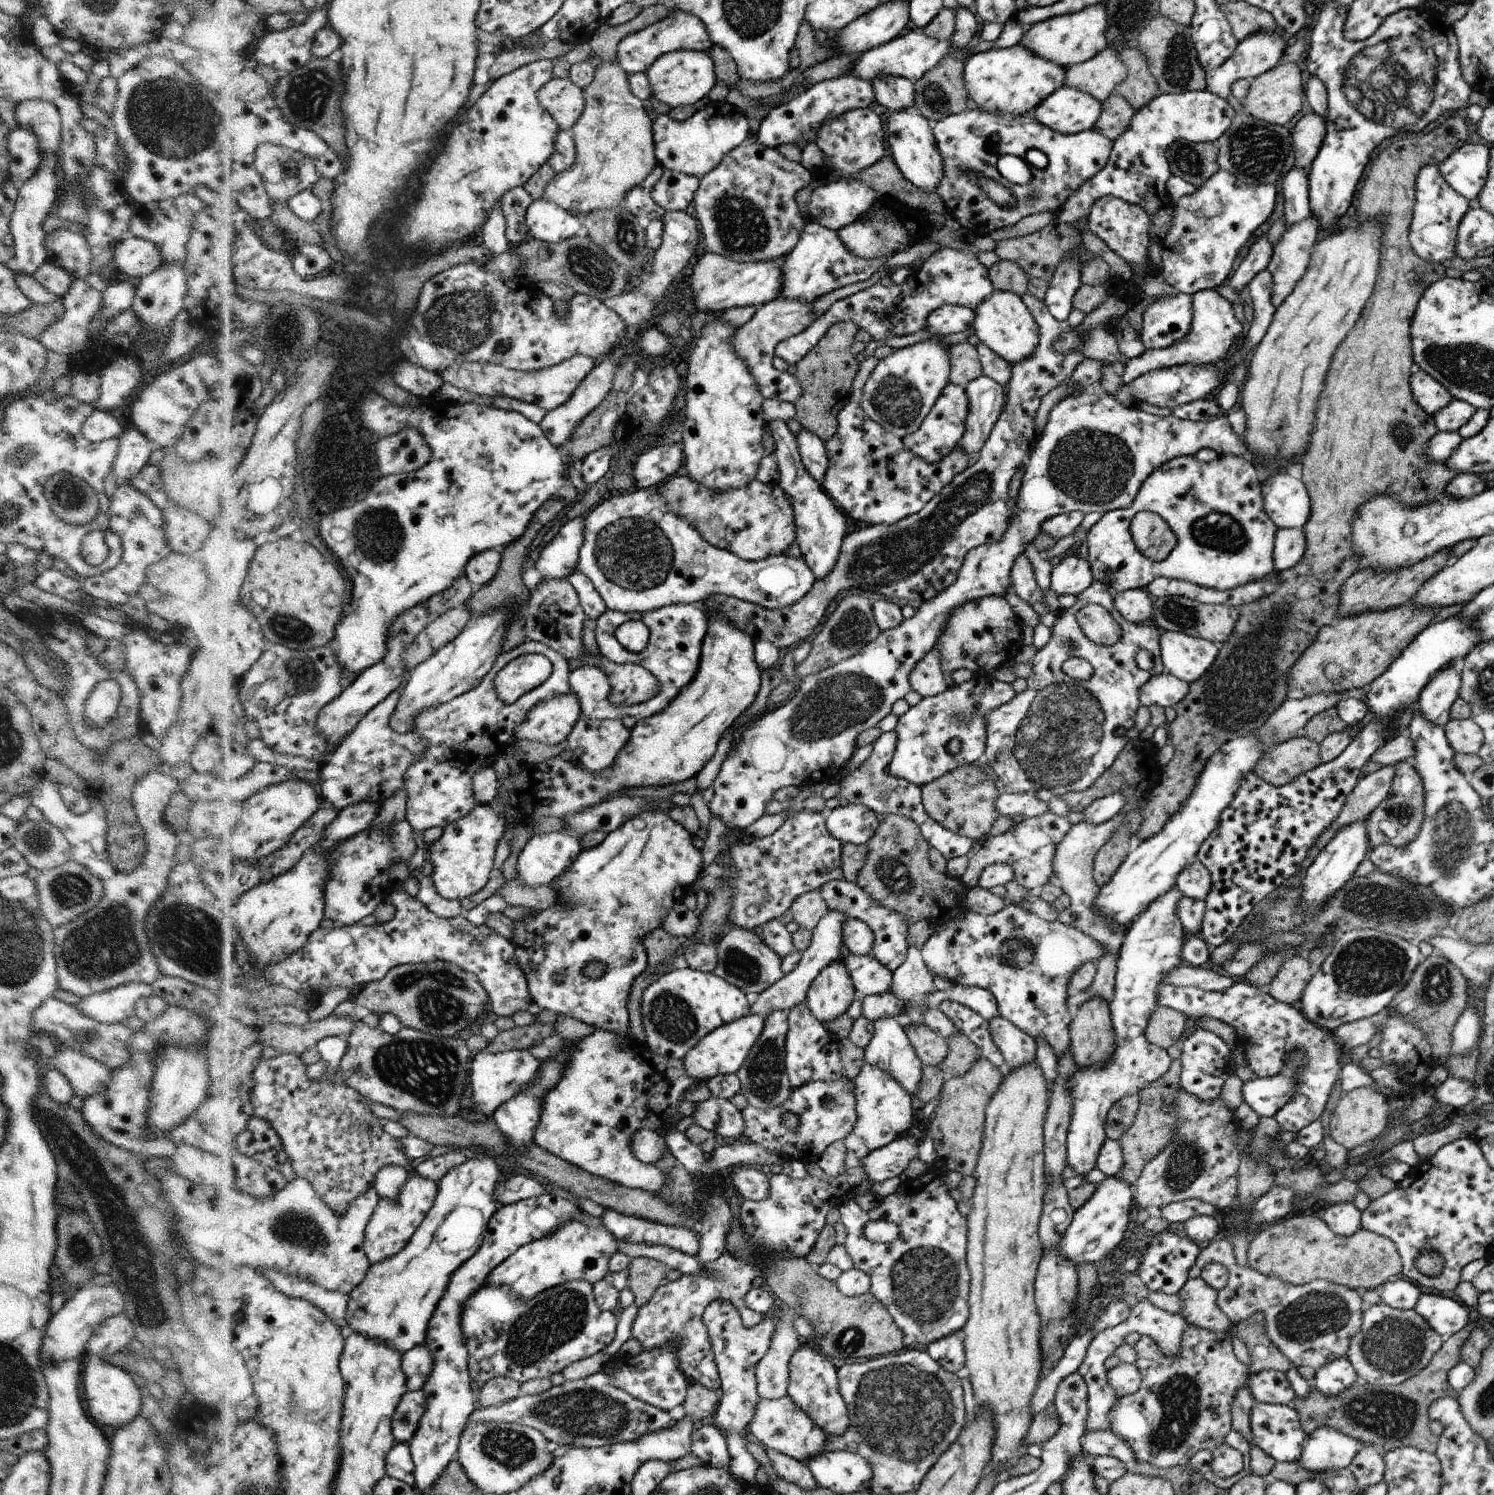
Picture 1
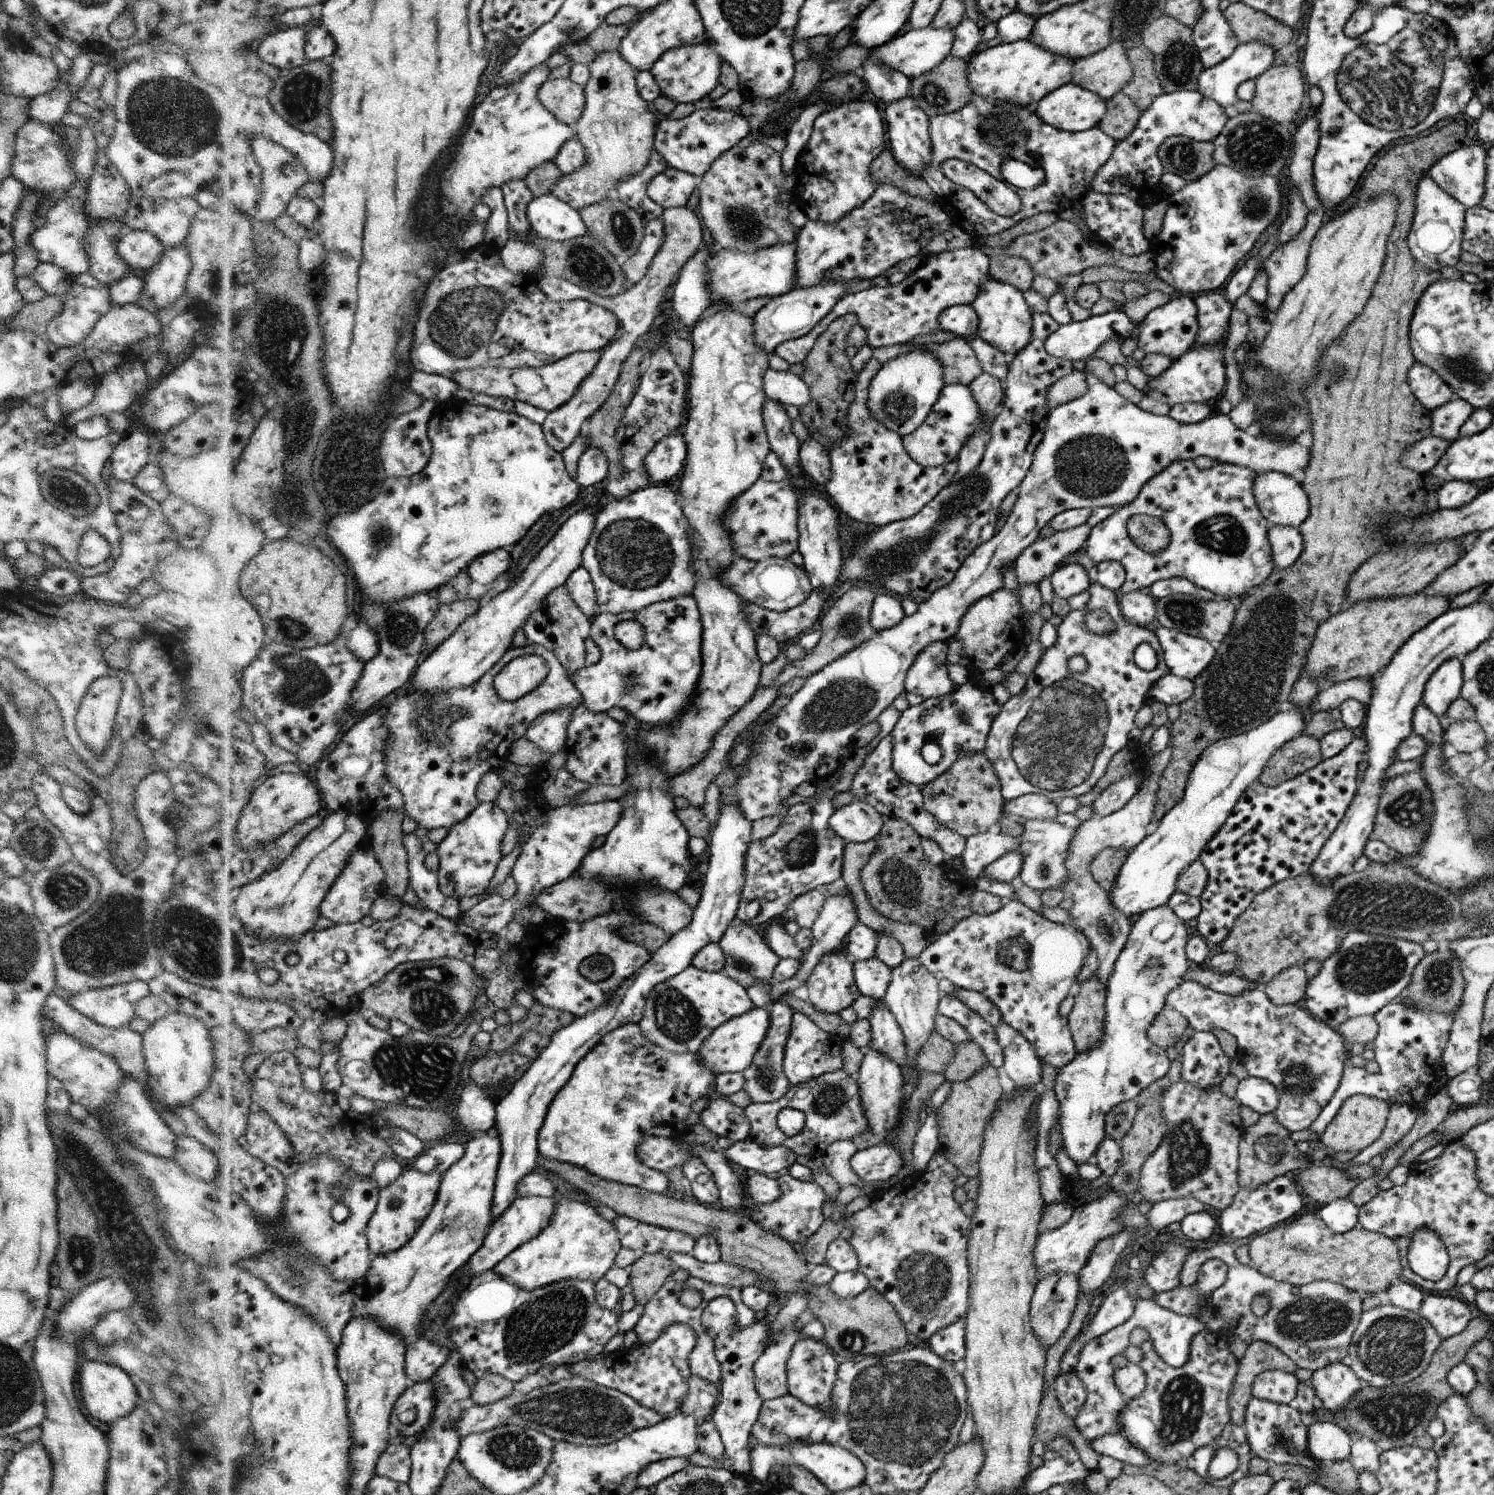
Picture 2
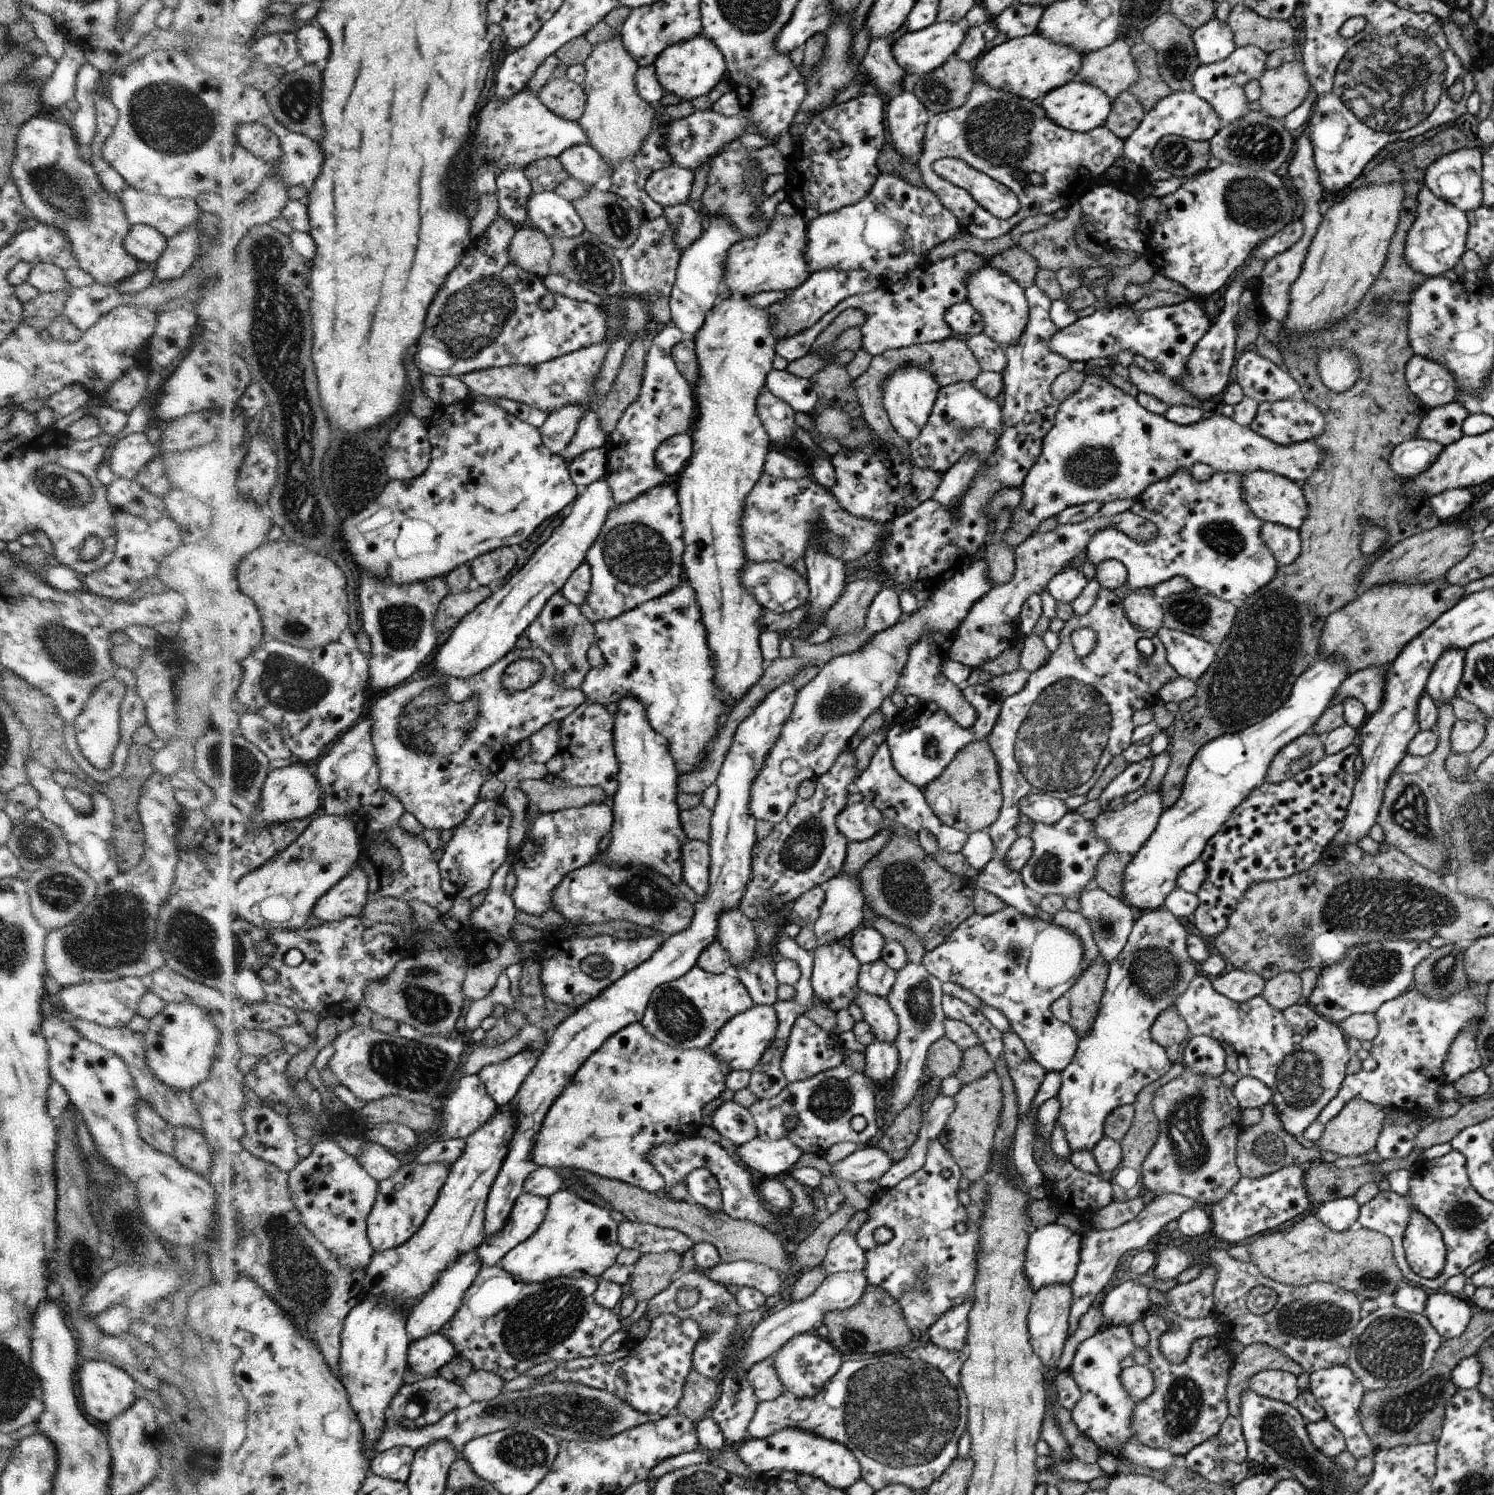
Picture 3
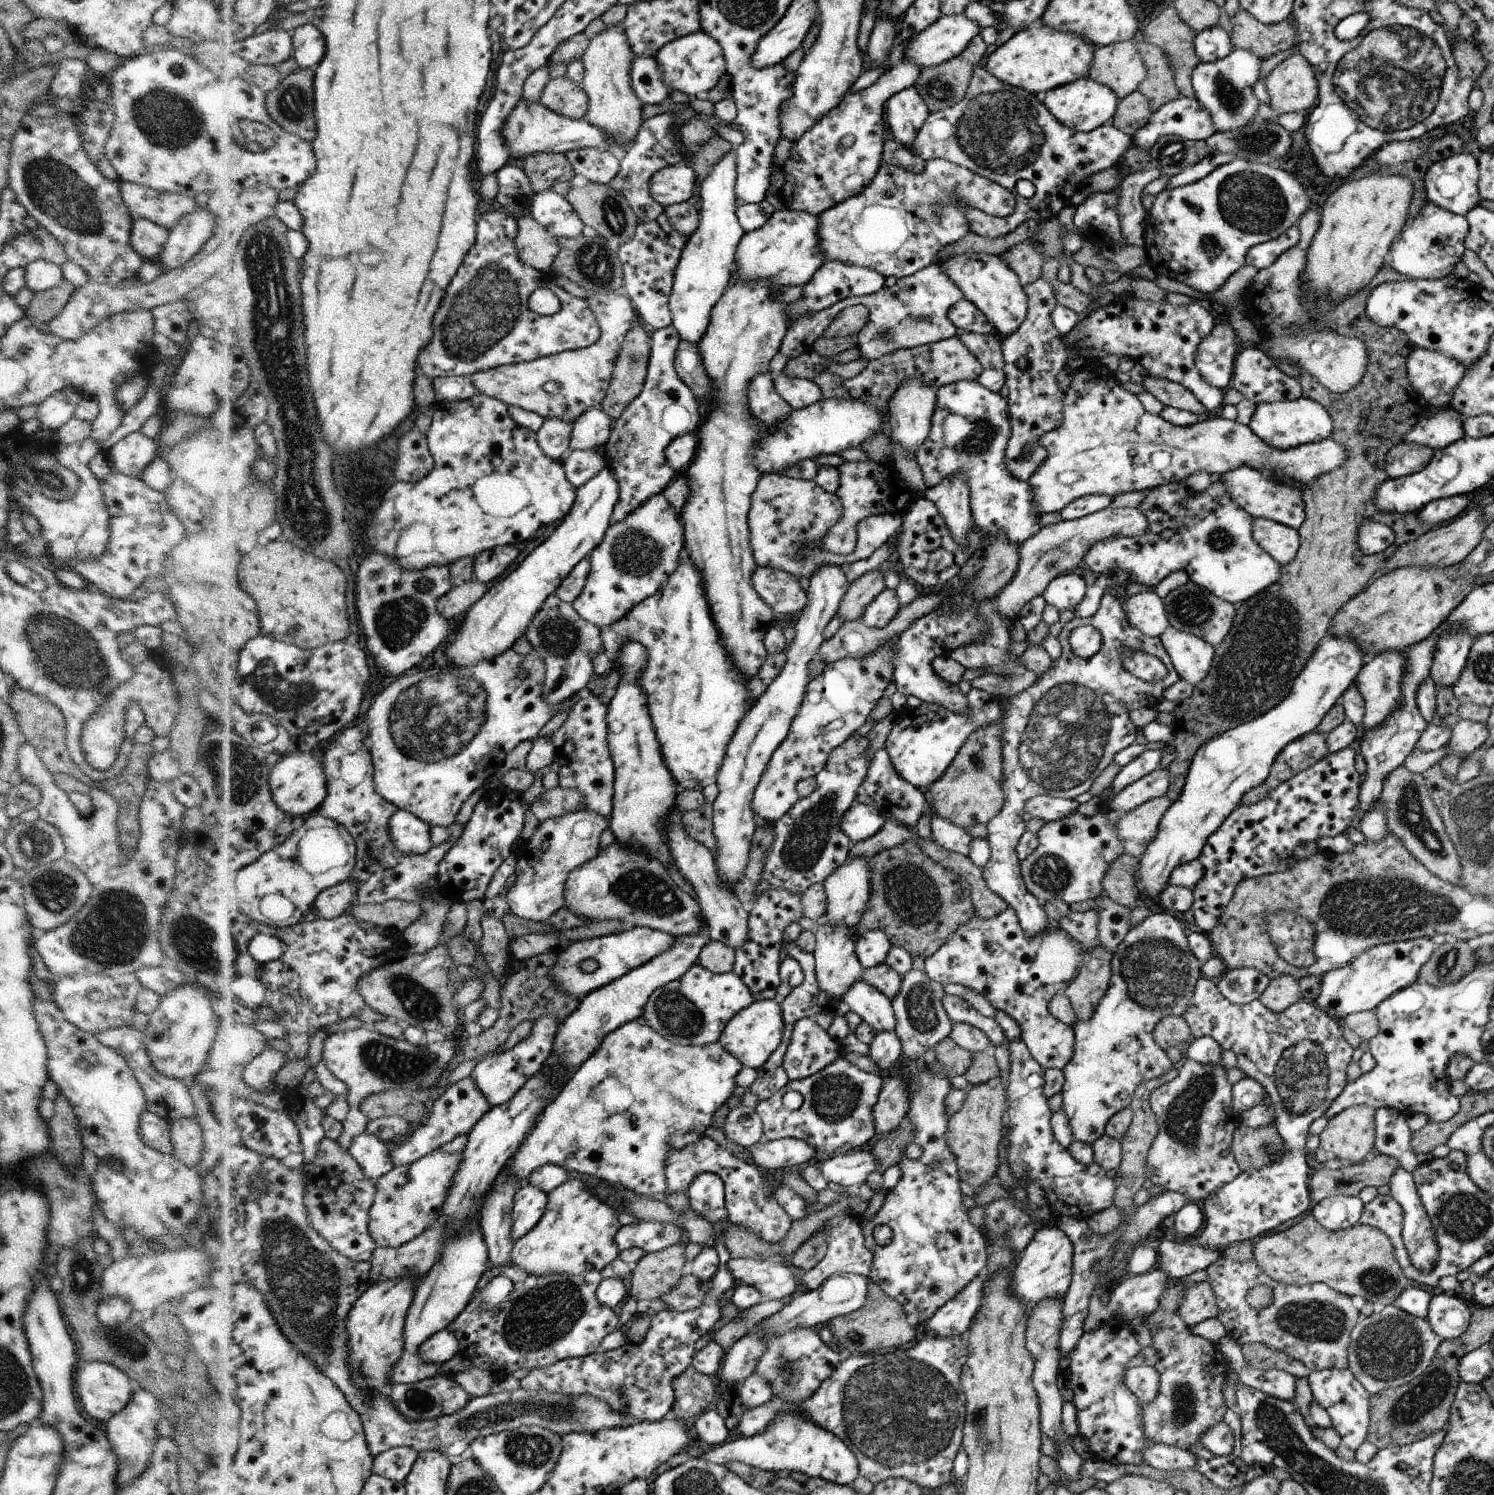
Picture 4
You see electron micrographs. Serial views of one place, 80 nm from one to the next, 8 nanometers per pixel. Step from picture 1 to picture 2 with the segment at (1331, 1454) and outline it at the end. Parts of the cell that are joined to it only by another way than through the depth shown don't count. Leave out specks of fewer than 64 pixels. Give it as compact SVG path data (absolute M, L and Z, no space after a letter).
M1312 1422L1308 1425L1309 1450L1312 1458L1323 1465L1326 1462L1346 1460L1350 1456L1350 1436L1340 1426L1332 1422Z

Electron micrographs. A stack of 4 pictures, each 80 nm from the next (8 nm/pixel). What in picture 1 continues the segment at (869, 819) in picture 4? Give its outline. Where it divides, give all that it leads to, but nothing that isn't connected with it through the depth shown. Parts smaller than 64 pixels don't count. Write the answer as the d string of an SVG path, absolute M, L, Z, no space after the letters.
M844 804L825 815L830 835L842 844L867 844L879 828L874 810L862 804Z

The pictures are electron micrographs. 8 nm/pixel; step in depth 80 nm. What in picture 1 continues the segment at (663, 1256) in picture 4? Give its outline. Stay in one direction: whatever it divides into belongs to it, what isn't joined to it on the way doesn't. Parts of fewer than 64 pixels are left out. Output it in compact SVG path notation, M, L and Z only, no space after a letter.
M634 1258L628 1269L628 1289L636 1297L634 1305L640 1309L649 1304L664 1280L664 1263L652 1258Z

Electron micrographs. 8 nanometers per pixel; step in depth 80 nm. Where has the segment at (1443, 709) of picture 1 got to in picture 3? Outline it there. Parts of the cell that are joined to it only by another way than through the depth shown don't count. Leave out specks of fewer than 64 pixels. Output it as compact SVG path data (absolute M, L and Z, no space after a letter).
M1450 648L1444 650L1427 682L1426 692L1434 702L1449 702L1456 696L1456 690L1462 681L1466 650Z

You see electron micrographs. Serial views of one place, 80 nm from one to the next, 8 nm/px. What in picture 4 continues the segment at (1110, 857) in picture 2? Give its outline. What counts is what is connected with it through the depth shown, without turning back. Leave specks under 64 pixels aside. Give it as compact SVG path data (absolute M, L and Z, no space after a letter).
M1124 853L1106 870L1102 888L1106 896L1120 906L1134 909L1140 901L1140 892L1134 882L1138 862L1139 860L1134 856Z

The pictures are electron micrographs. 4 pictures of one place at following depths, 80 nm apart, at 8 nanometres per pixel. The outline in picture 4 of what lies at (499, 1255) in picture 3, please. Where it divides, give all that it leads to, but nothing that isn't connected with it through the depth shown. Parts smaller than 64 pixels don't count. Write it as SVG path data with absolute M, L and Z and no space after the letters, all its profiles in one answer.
M522 1181L514 1194L512 1210L512 1240L515 1242L529 1234L545 1215L548 1209L548 1196L542 1188Z

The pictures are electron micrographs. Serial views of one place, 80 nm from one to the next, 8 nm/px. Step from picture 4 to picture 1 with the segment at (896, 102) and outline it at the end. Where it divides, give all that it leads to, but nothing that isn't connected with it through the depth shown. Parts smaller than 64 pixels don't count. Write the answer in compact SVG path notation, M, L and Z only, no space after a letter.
M915 108L892 110L886 130L889 131L890 156L902 175L917 188L935 192L941 185L942 178L945 178L945 170L930 121Z

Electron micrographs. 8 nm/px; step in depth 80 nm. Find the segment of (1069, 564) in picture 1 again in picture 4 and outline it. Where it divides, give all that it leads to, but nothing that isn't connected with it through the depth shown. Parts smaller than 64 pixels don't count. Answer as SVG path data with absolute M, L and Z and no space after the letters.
M1066 573L1048 584L1044 601L1058 610L1073 611L1086 598L1087 585L1078 574Z

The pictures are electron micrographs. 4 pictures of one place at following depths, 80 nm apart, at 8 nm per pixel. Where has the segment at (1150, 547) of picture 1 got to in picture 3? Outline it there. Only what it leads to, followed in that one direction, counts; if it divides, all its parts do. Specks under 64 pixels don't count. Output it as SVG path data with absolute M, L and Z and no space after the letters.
M1125 511L1112 516L1094 514L1086 521L1077 524L1058 524L1052 532L1046 534L1037 532L1033 537L1026 538L1026 541L1015 549L1014 577L1006 585L993 587L973 606L968 617L957 629L957 638L947 658L975 670L979 669L986 660L995 660L1006 648L1014 646L1016 638L1020 638L1020 632L1014 630L1014 625L1020 617L1022 604L1032 594L1042 594L1044 588L1048 587L1049 581L1062 572L1064 566L1066 567L1075 557L1082 554L1082 551L1085 552L1088 542L1104 528L1116 528L1129 538L1137 539L1138 542L1148 542L1155 534L1156 526L1134 512Z

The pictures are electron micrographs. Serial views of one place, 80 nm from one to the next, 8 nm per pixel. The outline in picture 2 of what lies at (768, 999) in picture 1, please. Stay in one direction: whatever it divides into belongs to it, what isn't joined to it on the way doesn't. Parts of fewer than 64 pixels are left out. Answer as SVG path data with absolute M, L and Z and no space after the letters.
M851 893L836 894L836 896L828 895L828 898L826 898L826 901L824 902L824 906L822 906L822 910L820 910L818 918L816 918L816 921L811 928L813 944L810 944L810 948L804 952L802 962L799 962L800 968L798 968L796 976L790 978L788 981L773 982L771 984L772 990L770 990L772 1000L780 1001L780 998L782 998L784 994L793 994L794 990L798 990L798 988L802 988L802 986L806 985L806 980L810 978L810 974L814 972L814 968L816 968L818 962L822 961L824 956L828 956L828 954L832 954L832 952L843 949L849 933L854 928L854 924L858 924L858 921L859 915L856 911L856 904L854 903L854 898Z

